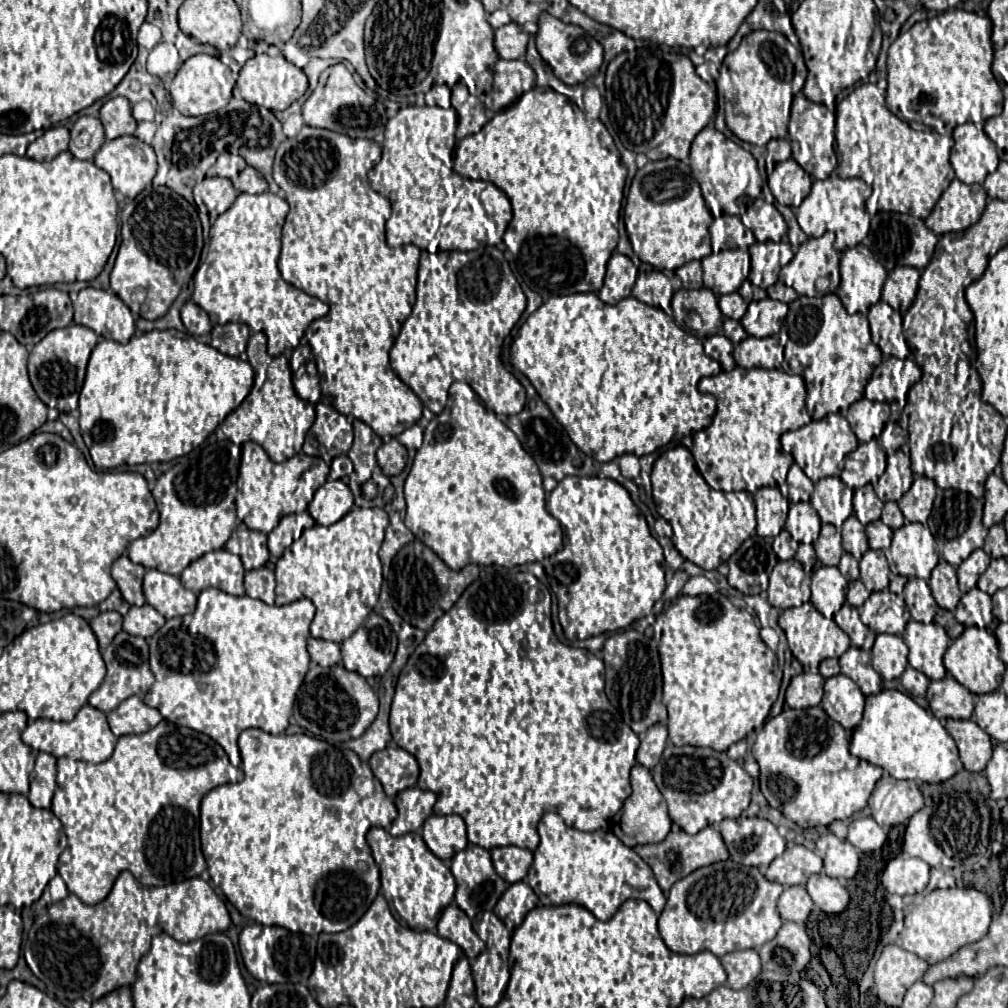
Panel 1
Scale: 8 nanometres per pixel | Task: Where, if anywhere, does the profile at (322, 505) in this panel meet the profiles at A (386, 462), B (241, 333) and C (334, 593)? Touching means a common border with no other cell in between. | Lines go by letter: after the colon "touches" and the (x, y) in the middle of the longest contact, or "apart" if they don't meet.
A: apart
B: apart
C: touches (337, 520)

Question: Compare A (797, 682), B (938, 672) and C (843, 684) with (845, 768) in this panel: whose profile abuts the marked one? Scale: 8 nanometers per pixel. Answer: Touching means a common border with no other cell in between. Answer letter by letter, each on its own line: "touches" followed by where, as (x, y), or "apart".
A: touches (801, 708)
B: apart
C: touches (834, 719)

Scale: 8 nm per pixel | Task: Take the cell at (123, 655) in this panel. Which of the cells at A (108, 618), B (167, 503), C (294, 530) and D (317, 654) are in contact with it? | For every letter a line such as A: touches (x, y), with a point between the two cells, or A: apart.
A: touches (112, 639)
B: apart
C: apart
D: apart

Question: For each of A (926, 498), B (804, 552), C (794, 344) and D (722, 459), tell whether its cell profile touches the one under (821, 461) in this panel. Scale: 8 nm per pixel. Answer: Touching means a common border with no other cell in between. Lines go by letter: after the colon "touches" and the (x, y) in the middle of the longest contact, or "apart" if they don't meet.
A: apart
B: apart
C: touches (827, 415)
D: touches (788, 431)

